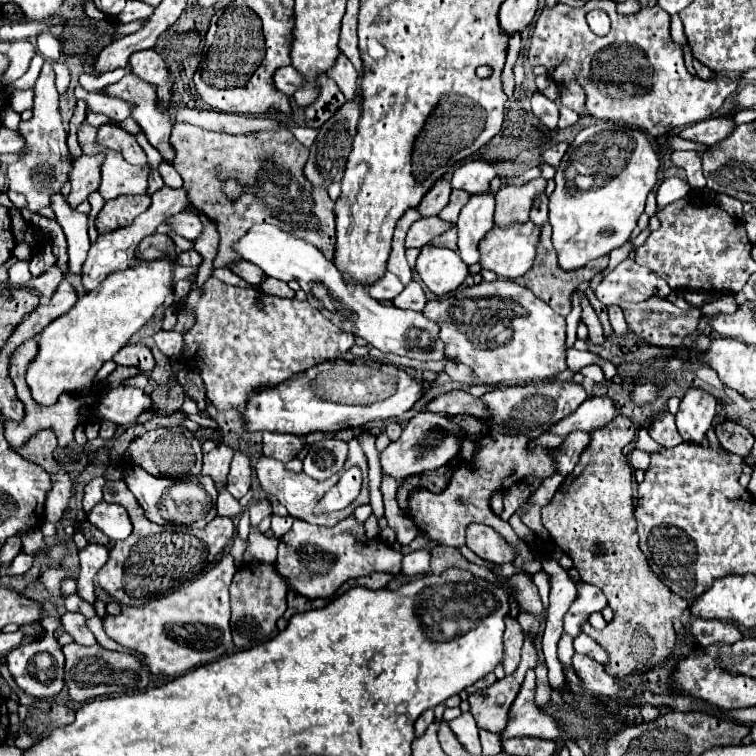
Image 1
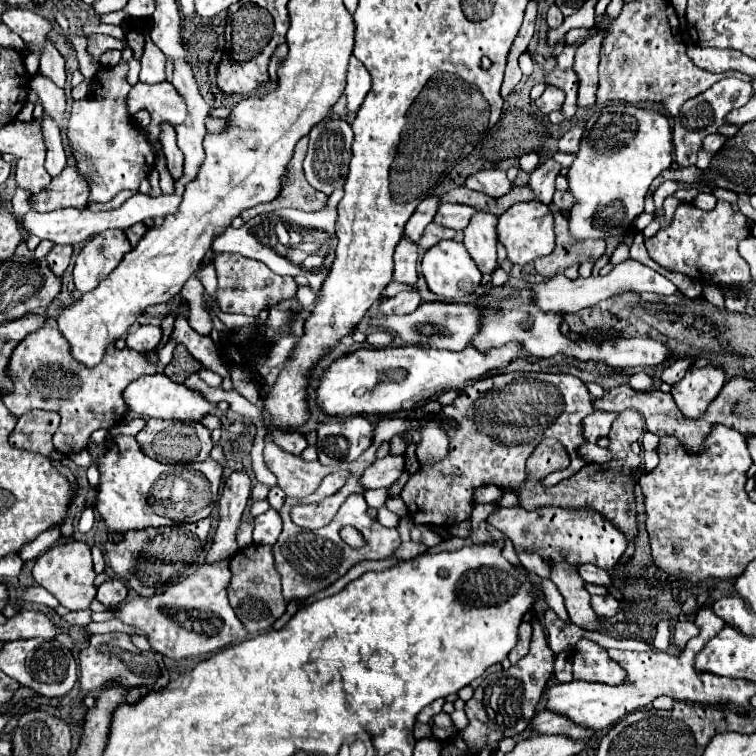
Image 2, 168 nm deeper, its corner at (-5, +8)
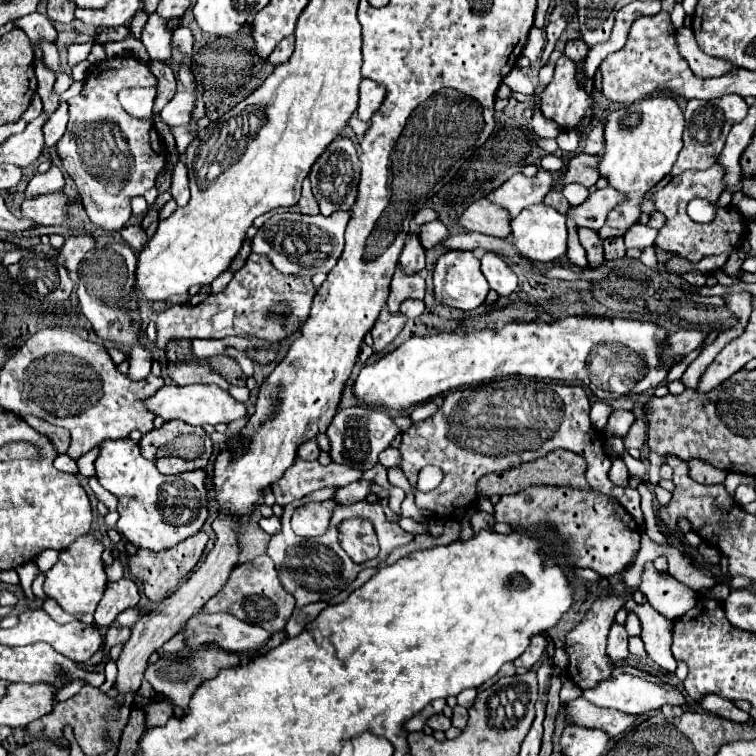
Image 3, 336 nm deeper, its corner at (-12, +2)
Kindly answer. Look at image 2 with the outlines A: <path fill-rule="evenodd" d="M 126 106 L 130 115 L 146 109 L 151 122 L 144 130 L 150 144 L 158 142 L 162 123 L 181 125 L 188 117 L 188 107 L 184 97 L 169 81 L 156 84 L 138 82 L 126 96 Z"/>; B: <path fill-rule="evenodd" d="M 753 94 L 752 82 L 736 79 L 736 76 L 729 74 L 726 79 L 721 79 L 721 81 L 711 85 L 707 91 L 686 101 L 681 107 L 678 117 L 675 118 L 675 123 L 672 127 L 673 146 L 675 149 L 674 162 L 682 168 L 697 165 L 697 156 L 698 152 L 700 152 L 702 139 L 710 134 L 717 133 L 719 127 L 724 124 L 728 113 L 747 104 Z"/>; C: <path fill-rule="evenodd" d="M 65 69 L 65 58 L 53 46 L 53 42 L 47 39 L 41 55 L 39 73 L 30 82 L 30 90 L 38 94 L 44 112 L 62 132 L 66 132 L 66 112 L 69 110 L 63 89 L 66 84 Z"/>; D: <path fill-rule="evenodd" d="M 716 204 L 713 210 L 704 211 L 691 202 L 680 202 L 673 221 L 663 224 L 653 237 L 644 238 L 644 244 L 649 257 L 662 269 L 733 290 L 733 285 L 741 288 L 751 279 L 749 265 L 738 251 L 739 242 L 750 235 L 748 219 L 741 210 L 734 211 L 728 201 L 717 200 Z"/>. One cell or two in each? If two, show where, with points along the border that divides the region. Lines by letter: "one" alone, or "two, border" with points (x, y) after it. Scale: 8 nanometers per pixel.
A: one
B: one
C: two, border (39, 73), (46, 76), (62, 89)
D: one

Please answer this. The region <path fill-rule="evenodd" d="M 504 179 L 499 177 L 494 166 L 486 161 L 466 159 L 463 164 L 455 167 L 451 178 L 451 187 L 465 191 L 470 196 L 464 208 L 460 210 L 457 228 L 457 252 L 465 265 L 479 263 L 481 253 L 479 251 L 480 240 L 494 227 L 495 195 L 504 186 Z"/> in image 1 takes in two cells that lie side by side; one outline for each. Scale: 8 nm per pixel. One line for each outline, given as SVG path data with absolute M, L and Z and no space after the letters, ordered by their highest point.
M466 159L463 164L455 167L451 187L463 190L471 196L487 193L497 175L497 171L490 163Z
M495 177L489 191L470 196L464 208L460 210L457 228L457 252L465 265L479 263L480 240L494 227L495 195L504 186L502 177Z

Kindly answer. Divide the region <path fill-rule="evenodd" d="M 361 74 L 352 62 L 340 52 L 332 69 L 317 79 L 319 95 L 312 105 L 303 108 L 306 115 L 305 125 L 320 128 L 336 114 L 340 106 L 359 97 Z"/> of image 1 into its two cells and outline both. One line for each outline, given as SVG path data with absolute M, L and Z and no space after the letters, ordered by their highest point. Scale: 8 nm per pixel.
M340 52L332 69L327 71L327 77L333 79L337 88L344 94L345 100L351 101L359 97L359 80L361 74L354 68L352 62Z
M323 74L317 79L319 95L312 105L303 108L306 115L305 125L308 127L320 128L326 121L329 121L333 114L336 114L340 106L347 103L344 94L337 88L333 79Z

